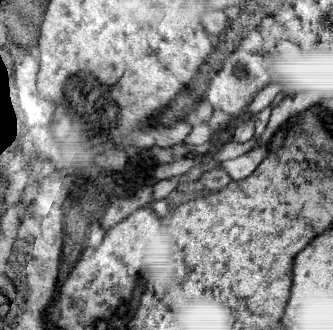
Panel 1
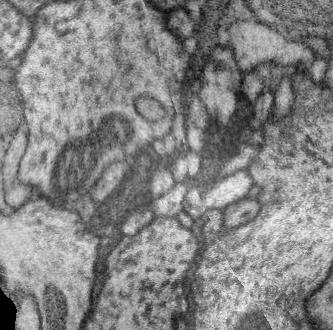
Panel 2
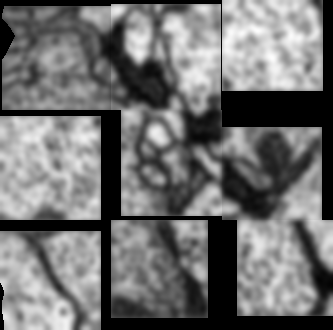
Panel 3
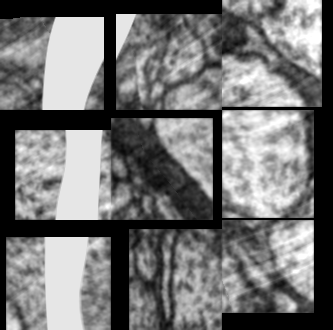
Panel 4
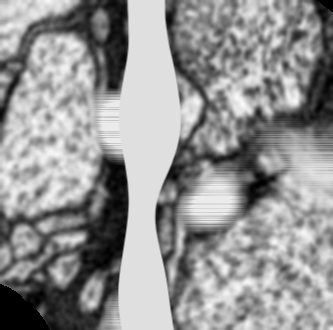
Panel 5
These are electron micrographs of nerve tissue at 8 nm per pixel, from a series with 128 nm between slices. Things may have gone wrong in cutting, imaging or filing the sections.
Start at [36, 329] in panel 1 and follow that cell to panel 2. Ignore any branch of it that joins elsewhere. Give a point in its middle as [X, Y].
[42, 255]

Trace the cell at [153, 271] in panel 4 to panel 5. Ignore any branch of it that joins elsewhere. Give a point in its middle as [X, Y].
[272, 157]

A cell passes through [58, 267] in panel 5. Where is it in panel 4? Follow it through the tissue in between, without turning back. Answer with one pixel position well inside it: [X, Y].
[153, 67]

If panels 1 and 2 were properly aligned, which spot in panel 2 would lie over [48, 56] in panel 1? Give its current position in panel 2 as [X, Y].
[33, 128]

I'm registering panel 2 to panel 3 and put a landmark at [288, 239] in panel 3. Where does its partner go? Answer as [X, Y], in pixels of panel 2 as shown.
[103, 284]

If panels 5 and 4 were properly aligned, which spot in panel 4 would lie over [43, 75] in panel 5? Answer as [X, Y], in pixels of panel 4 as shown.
[277, 184]

